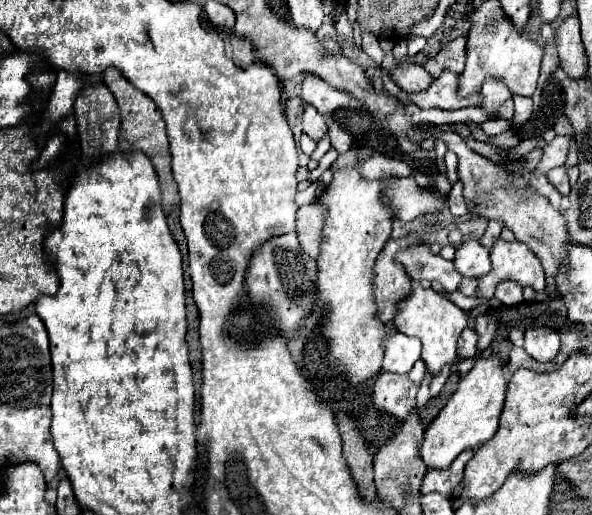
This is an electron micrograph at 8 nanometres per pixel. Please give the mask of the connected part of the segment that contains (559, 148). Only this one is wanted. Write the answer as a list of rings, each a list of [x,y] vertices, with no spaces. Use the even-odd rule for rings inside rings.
[[[557,136],[551,144],[547,144],[547,146],[543,148],[543,156],[541,156],[541,160],[539,160],[535,172],[547,174],[551,168],[563,166],[563,164],[565,164],[565,158],[567,158],[569,142],[571,142],[569,136]]]

